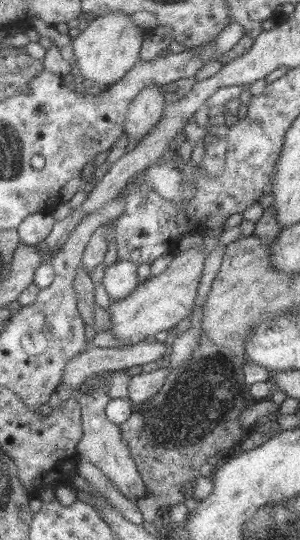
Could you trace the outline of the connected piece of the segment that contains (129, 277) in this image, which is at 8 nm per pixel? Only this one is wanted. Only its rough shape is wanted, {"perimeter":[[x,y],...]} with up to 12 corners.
{"perimeter":[[133,261],[105,266],[101,284],[120,301],[140,283]]}

